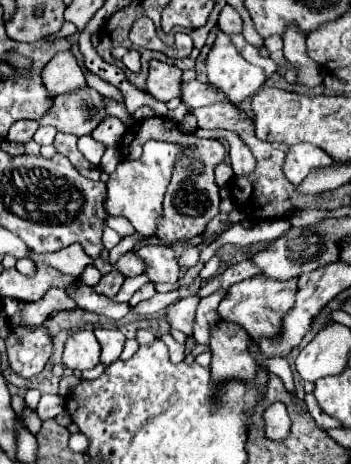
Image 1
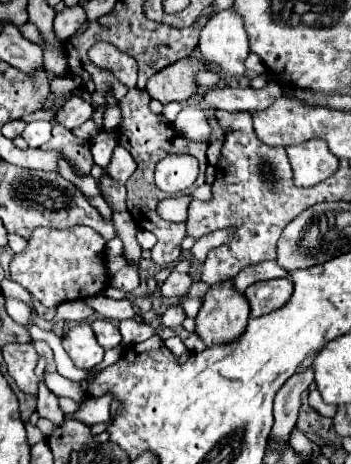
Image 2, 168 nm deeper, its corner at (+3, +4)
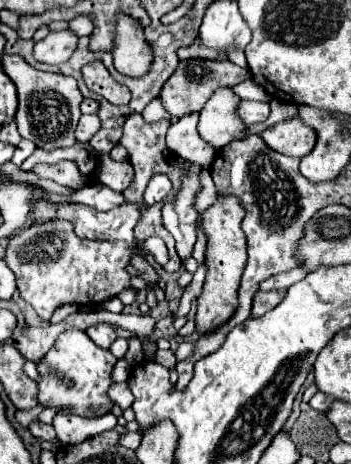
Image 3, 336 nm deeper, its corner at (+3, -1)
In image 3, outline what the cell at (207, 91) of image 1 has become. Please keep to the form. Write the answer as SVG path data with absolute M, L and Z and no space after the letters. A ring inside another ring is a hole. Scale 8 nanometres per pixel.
M243 100L239 104L239 116L245 124L259 124L265 122L269 118L269 104L265 102L251 102L251 100Z

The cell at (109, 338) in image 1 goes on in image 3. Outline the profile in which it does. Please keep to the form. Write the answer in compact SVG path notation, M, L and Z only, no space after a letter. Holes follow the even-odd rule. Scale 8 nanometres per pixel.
M95 324L95 326L89 326L85 330L85 334L101 348L109 348L111 342L117 338L115 334L115 328L111 324Z

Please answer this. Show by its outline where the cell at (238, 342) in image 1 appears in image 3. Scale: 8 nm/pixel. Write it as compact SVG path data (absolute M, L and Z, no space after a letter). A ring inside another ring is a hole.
M217 194L217 200L201 212L201 230L207 236L207 248L205 248L205 266L207 276L203 290L197 298L197 330L209 332L213 328L219 328L229 316L233 316L237 308L237 288L241 274L245 270L247 262L247 246L245 246L245 234L241 230L241 220L245 218L245 210L241 208L241 200L237 196L221 196Z

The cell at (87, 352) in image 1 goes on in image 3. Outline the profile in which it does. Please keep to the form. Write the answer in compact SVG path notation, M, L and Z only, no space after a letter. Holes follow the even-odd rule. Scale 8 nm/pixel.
M67 328L37 364L39 378L35 380L35 384L39 406L57 408L57 412L71 408L73 414L83 418L97 418L109 414L115 406L115 402L107 396L107 390L113 384L111 372L115 364L117 358L109 350L95 346L83 330Z

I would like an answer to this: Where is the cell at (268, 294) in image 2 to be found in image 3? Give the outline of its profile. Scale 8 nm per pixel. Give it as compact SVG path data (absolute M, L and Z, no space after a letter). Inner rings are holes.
M259 290L257 296L253 298L253 312L251 312L251 316L253 316L253 318L259 318L259 316L263 316L265 312L273 310L273 308L285 298L285 294L287 294L285 290L269 290L269 292Z

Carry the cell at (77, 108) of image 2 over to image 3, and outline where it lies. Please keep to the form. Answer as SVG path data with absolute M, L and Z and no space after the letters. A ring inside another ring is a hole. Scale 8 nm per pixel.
M83 114L81 116L81 120L79 120L79 124L77 124L77 132L75 132L75 136L77 136L77 140L79 142L89 142L97 132L99 132L99 128L101 128L101 120L99 120L99 116L87 116L87 114Z

